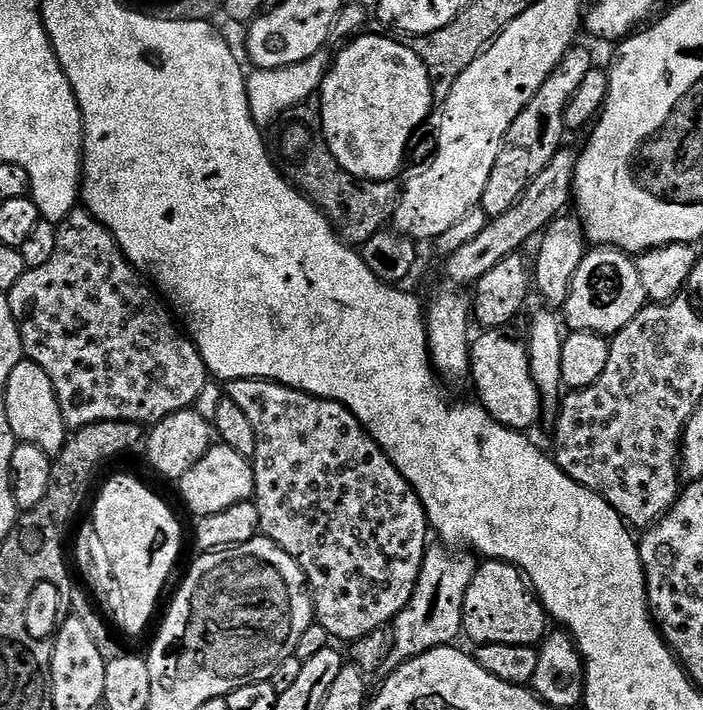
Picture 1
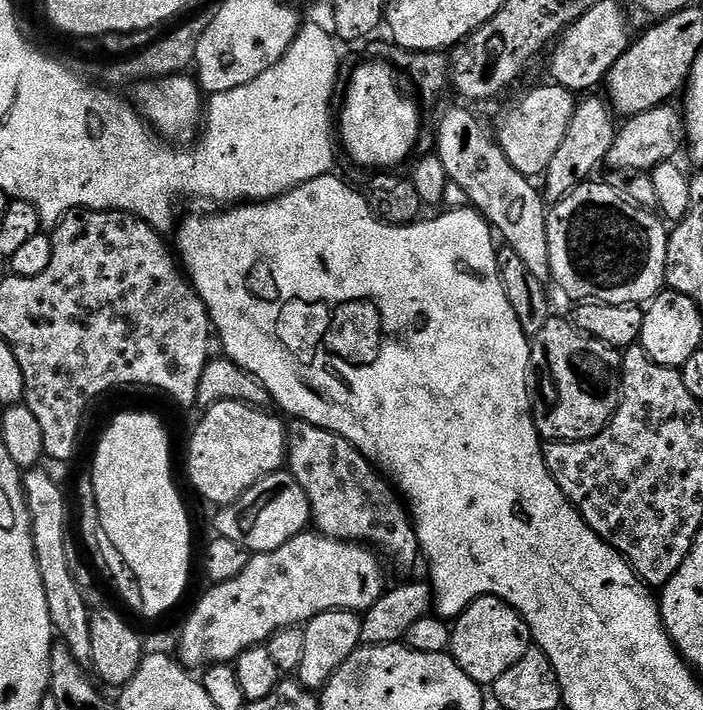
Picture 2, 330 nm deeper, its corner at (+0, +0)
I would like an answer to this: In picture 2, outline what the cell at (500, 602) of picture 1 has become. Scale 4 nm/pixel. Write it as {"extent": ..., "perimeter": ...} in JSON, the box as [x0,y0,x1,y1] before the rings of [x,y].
{"extent":[450,596,533,686],"perimeter":[[[483,596],[475,600],[461,616],[456,617],[451,630],[450,655],[454,658],[454,662],[458,662],[462,671],[481,686],[491,686],[495,680],[502,678],[502,674],[506,674],[506,670],[510,670],[510,666],[514,666],[514,662],[520,661],[522,654],[526,654],[526,650],[533,647],[532,635],[524,619],[497,596]]]}

